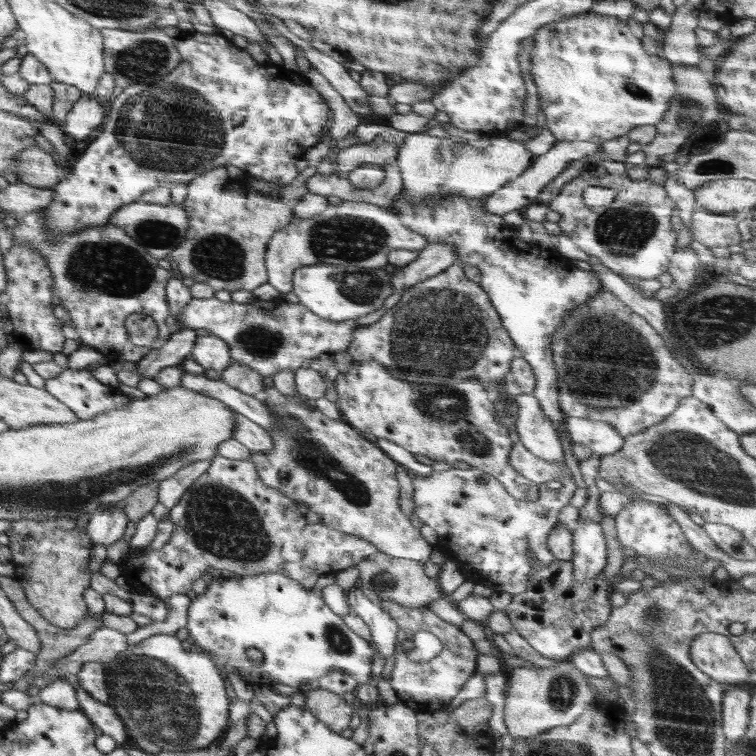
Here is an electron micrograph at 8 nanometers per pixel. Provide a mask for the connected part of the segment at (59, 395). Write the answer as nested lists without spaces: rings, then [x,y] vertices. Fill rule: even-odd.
[[[66,369],[58,376],[45,380],[45,383],[46,392],[68,406],[82,421],[119,410],[131,400],[117,386],[98,382],[91,369]]]

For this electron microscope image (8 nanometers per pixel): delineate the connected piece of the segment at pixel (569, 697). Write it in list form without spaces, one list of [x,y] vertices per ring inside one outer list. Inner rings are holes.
[[[556,661],[550,668],[522,668],[515,666],[507,671],[503,719],[507,732],[516,739],[550,731],[551,728],[572,724],[594,701],[589,679],[569,661]]]

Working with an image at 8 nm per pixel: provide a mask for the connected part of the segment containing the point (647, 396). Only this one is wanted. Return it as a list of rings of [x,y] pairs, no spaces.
[[[603,289],[587,302],[588,304],[579,304],[574,310],[571,310],[563,318],[562,326],[551,338],[560,409],[567,417],[604,422],[616,429],[623,438],[659,424],[676,410],[684,398],[691,396],[693,388],[691,376],[684,372],[686,368],[682,368],[672,358],[672,354],[664,346],[664,340],[654,332],[654,328],[648,324],[648,321],[632,312],[632,309],[616,298],[612,292]]]

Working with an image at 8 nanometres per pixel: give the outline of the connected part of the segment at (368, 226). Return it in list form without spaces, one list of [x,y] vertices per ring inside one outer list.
[[[342,201],[329,204],[312,218],[291,217],[291,223],[277,230],[265,252],[268,283],[281,295],[293,289],[293,272],[315,264],[343,266],[348,273],[360,268],[388,267],[391,250],[422,250],[429,242],[419,232],[406,228],[392,210],[370,204]]]

